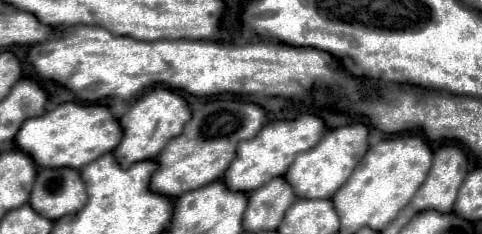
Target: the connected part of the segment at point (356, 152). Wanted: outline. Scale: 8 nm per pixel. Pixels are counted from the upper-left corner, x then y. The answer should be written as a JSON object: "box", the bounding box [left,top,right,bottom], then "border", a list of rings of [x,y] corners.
{"box":[284,123,368,199],"border":[[[362,123],[344,125],[326,131],[322,141],[306,153],[300,153],[284,173],[284,179],[292,185],[298,199],[330,199],[340,185],[348,181],[352,169],[360,163],[360,157],[368,151],[368,129]]]}

